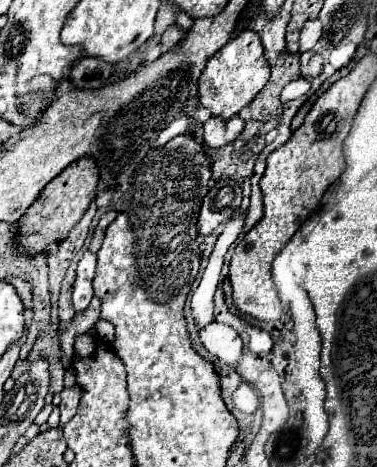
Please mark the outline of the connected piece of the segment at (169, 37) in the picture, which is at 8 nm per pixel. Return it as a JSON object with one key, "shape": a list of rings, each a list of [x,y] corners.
{"shape":[[[176,25],[170,27],[170,29],[166,29],[166,33],[164,33],[164,37],[162,37],[162,43],[160,43],[162,53],[168,53],[168,51],[176,49],[178,43],[182,41],[182,37],[184,37],[184,33],[182,33]]]}

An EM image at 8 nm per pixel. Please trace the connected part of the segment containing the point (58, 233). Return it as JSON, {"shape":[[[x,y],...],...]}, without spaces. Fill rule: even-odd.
{"shape":[[[80,157],[78,161],[68,165],[56,179],[50,181],[50,185],[36,199],[36,203],[32,203],[30,209],[24,213],[24,217],[18,221],[20,251],[26,255],[36,255],[42,251],[46,253],[52,243],[64,239],[86,213],[90,201],[96,195],[96,185],[98,185],[98,167],[92,157]]]}

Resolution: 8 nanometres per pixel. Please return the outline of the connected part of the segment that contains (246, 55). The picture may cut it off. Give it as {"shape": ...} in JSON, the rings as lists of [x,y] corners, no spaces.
{"shape":[[[242,31],[238,37],[230,39],[206,65],[204,73],[200,75],[200,103],[222,119],[234,117],[240,113],[244,105],[248,105],[256,93],[268,83],[270,65],[264,57],[264,47],[256,31]]]}

